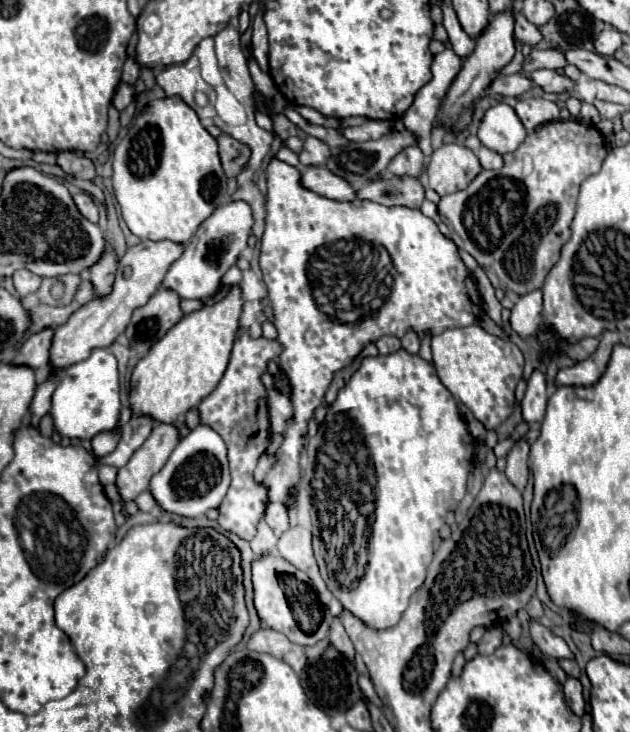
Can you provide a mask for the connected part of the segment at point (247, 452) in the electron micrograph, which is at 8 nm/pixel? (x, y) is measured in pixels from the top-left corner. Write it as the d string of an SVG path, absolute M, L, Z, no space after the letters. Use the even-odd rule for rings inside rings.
M238 328L238 336L234 340L230 364L212 394L208 394L200 406L200 424L216 430L228 448L230 462L230 488L224 502L218 508L218 524L240 536L242 540L252 540L256 536L256 524L264 516L268 504L268 492L262 484L254 480L254 468L258 458L264 454L270 438L270 416L268 416L268 394L262 384L262 374L266 374L268 362L276 360L282 352L282 344L278 340L268 340L264 336L252 338L244 328Z

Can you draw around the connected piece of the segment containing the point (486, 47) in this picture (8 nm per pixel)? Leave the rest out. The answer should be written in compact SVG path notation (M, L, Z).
M510 12L496 14L490 18L488 28L476 42L476 50L464 60L464 68L452 82L444 98L444 112L440 116L440 124L452 124L454 130L462 130L464 126L468 126L472 114L470 104L484 94L484 88L488 88L488 84L492 82L494 72L498 72L504 64L508 64L512 56L514 56L514 18Z

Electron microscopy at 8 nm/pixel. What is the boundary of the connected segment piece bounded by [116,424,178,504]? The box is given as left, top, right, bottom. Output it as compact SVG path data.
M156 424L148 440L132 454L130 462L118 470L116 490L126 504L148 490L150 478L166 464L172 448L178 444L178 430L172 424Z

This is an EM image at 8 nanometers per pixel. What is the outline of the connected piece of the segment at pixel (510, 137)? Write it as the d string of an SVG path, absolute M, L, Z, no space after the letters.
M502 102L486 110L478 128L480 142L498 154L514 152L524 136L526 130L520 124L520 118L516 116L516 112L512 112L508 104Z

